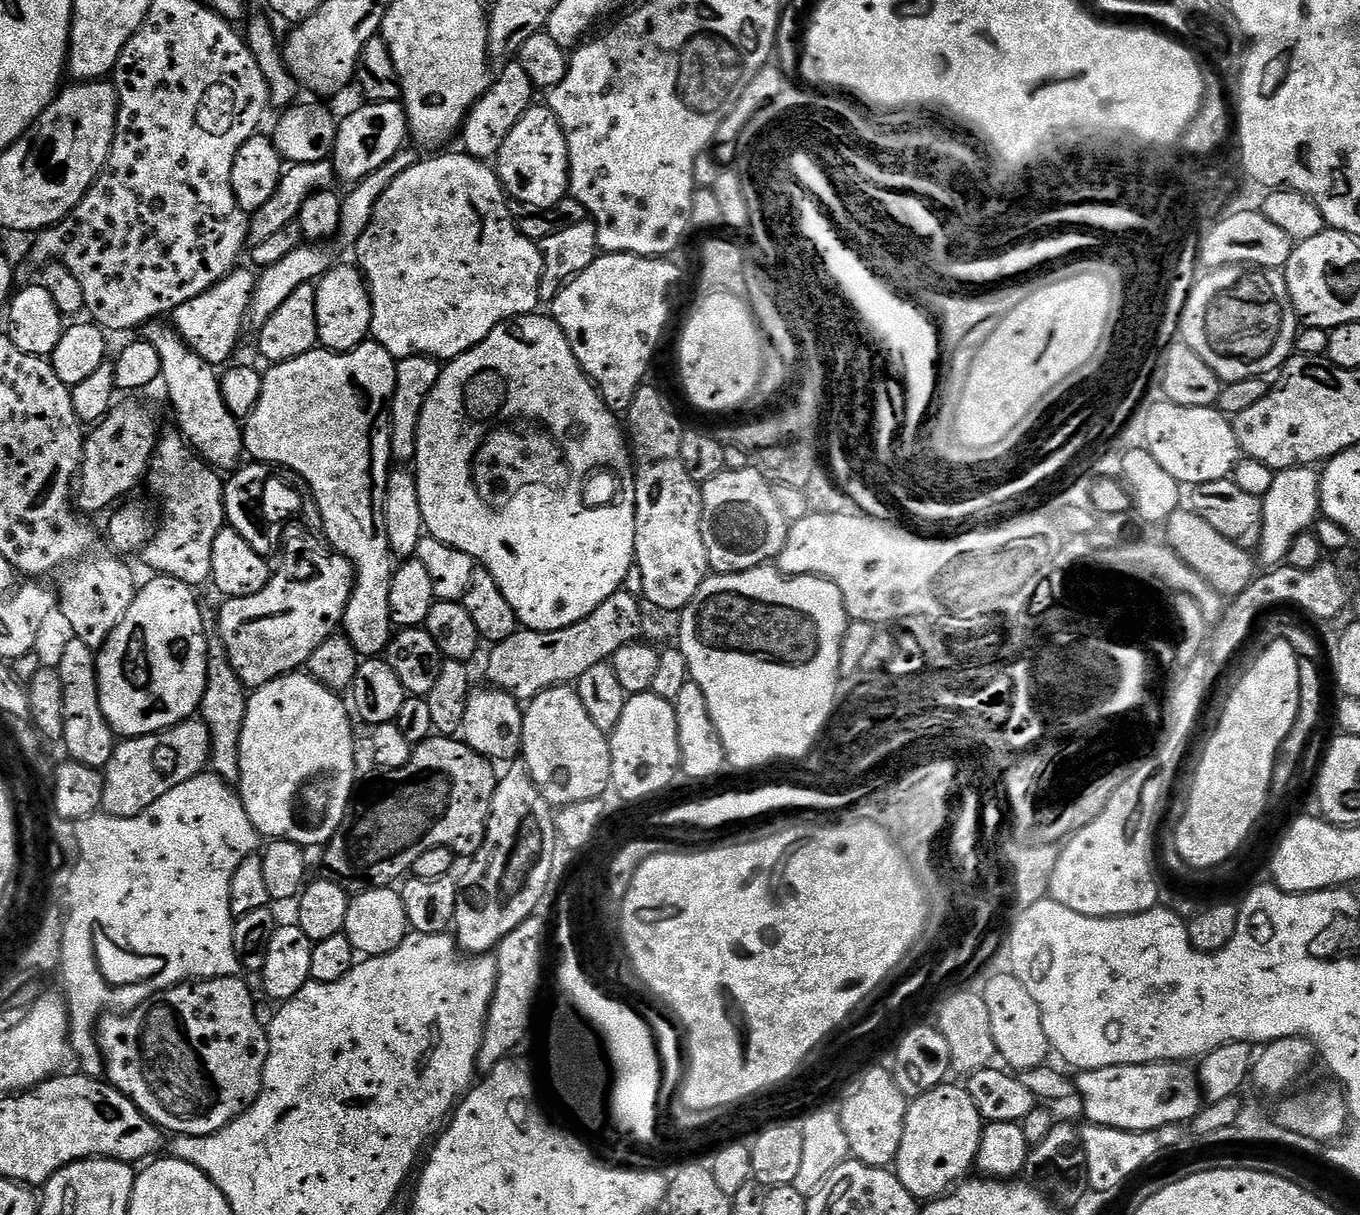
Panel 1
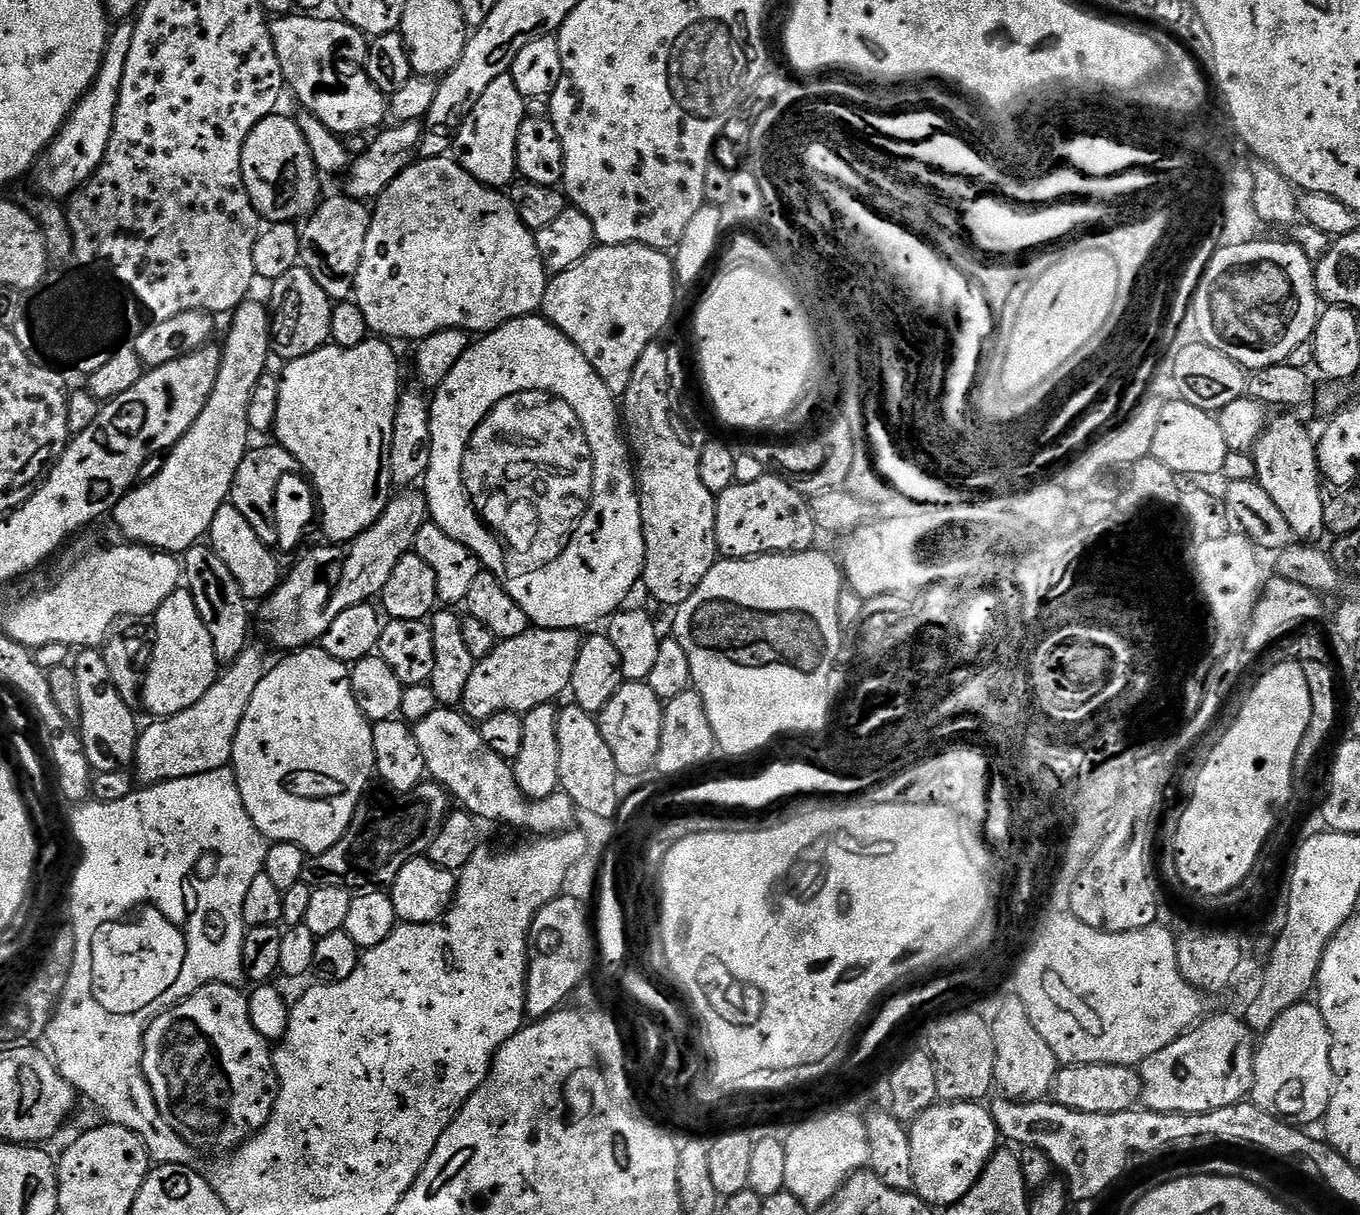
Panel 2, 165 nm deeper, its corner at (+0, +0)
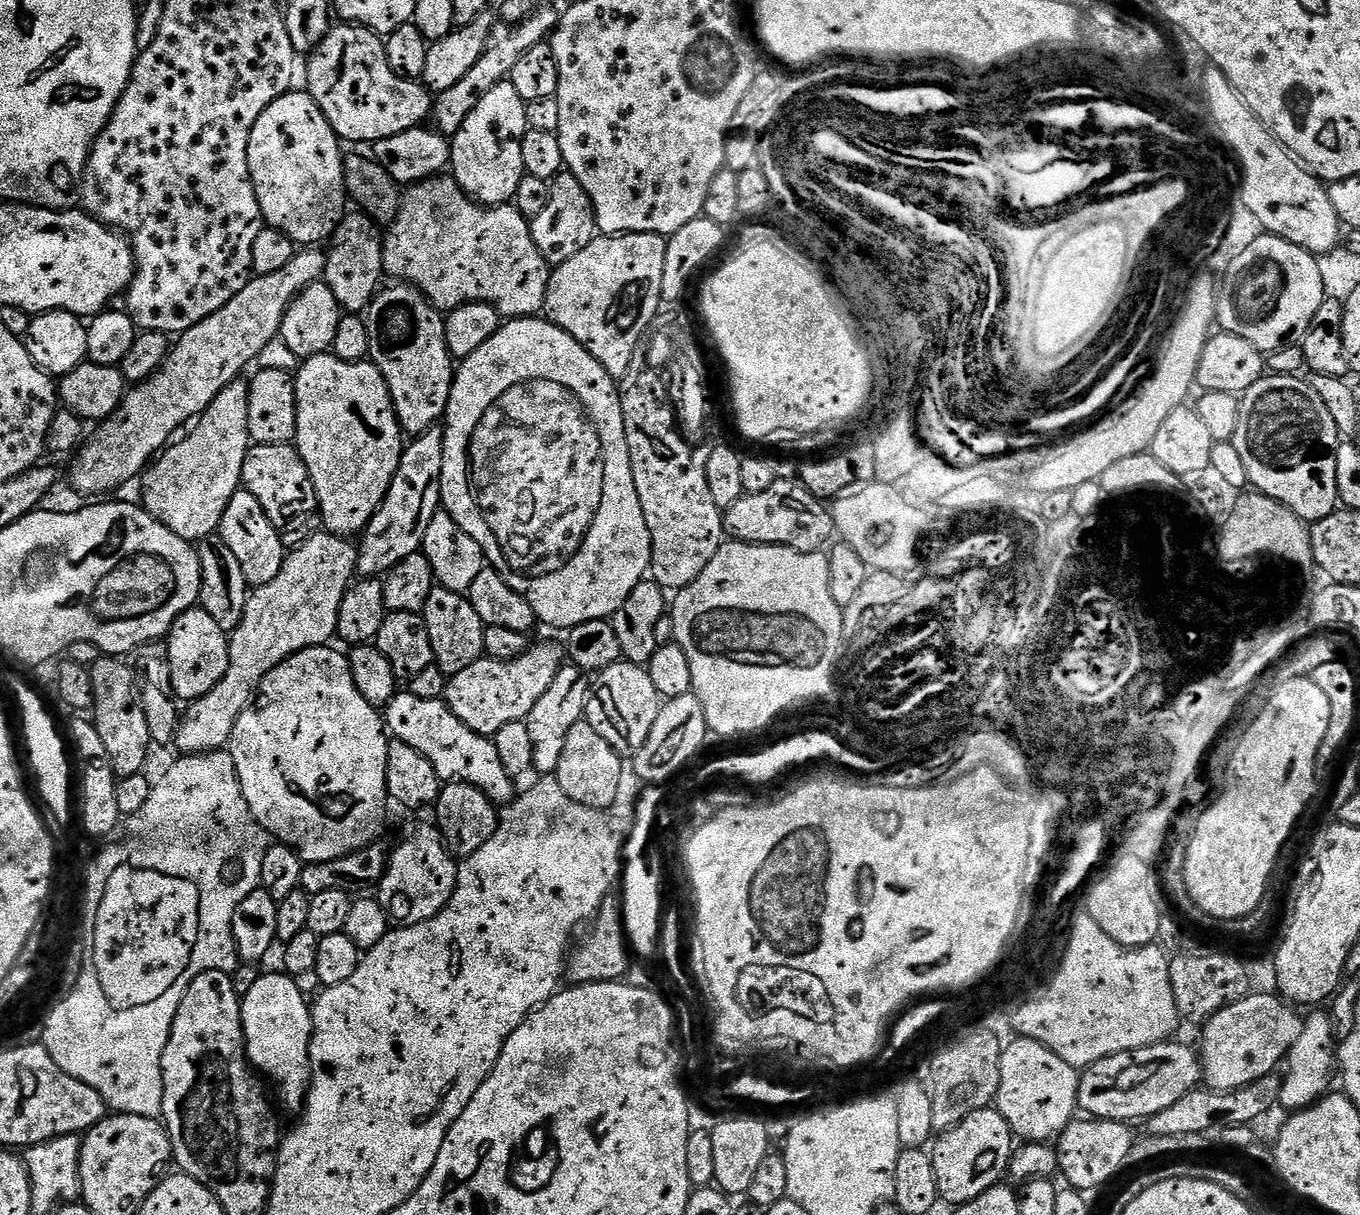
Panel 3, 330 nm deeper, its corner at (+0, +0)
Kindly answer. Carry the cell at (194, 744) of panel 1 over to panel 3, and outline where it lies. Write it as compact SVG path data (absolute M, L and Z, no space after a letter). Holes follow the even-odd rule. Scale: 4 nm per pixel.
M316 530L307 537L303 543L293 547L291 551L284 557L284 565L282 570L278 570L278 574L272 581L266 582L266 586L261 588L251 589L248 601L246 602L246 610L242 614L242 622L238 622L238 626L230 633L228 642L228 669L222 678L222 682L218 682L218 686L214 686L214 690L210 690L210 694L206 694L201 700L193 700L183 709L180 725L176 731L174 748L177 748L177 753L180 754L195 754L197 752L216 752L223 749L228 741L232 739L232 731L238 722L238 718L244 713L253 703L256 692L260 689L262 678L266 678L266 674L270 670L274 670L274 666L278 666L286 658L290 658L294 654L298 654L303 648L318 648L329 643L328 639L333 639L336 636L336 627L338 626L338 610L342 606L342 598L347 594L350 585L353 583L356 571L356 557L358 548L351 539L336 536L332 532Z

